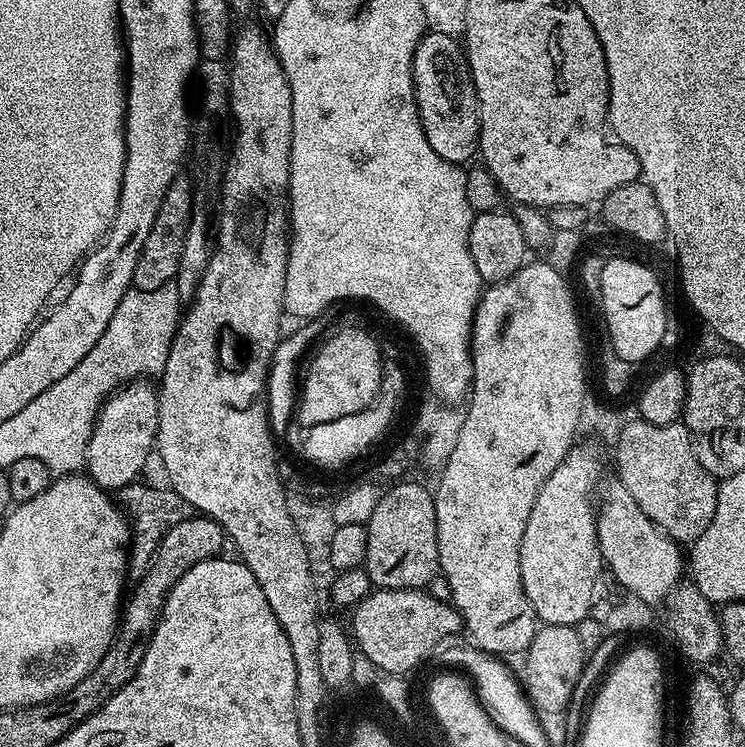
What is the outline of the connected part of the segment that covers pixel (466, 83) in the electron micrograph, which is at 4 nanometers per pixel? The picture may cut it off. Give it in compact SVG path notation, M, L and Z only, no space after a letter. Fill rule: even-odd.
M437 30L425 31L414 50L412 83L416 86L422 130L434 154L451 164L467 165L480 146L480 103L476 101L476 87L461 41Z

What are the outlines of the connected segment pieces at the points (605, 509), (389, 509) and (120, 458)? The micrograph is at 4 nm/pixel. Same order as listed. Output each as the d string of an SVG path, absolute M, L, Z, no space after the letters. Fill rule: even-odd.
M612 478L608 484L608 500L599 501L598 511L596 513L596 533L598 534L598 546L600 547L600 559L612 573L611 579L615 581L621 589L624 588L637 601L649 606L663 605L667 601L668 595L676 589L677 584L681 583L683 574L686 572L686 556L681 545L668 537L668 533L657 526L650 518L646 518L646 514L642 514L642 506L638 506L638 502L634 502L634 498L630 495L630 490L626 490L626 486L622 486L622 482L618 478Z
M396 482L381 495L374 514L367 522L366 558L364 571L377 588L427 589L428 583L440 572L438 558L438 526L436 502L431 491L420 484Z
M147 379L133 380L112 393L105 400L96 416L88 443L87 475L98 487L105 490L119 490L133 483L144 468L148 455L153 455L158 430L157 389Z

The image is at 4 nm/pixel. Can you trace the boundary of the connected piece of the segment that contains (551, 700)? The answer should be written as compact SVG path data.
M546 624L537 627L524 660L522 687L533 708L545 717L564 714L571 702L574 688L582 677L586 653L575 627L570 624Z

